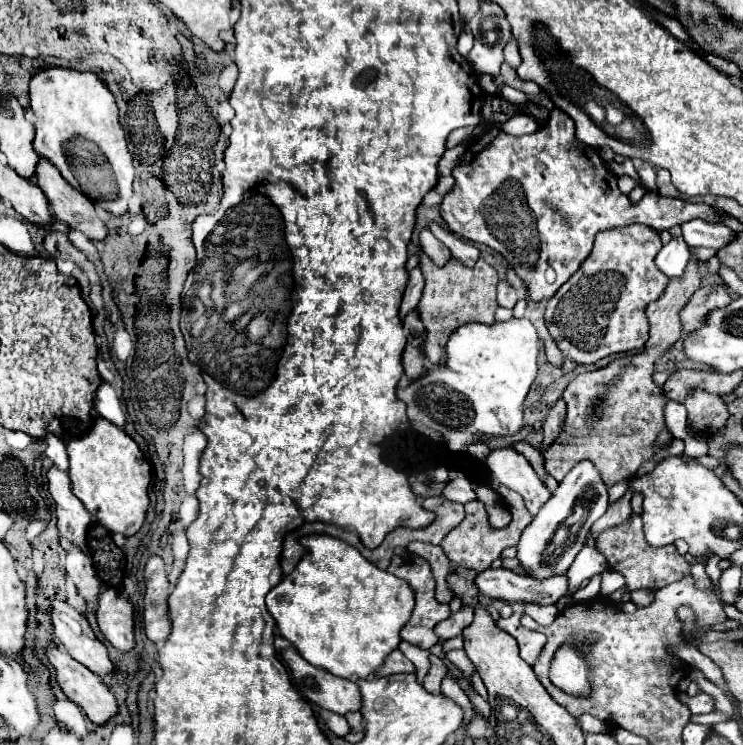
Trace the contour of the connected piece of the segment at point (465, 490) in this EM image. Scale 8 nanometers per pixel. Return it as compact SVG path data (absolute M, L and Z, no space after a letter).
M457 478L449 483L444 489L442 495L454 502L465 504L476 499L474 488L471 481L466 478Z

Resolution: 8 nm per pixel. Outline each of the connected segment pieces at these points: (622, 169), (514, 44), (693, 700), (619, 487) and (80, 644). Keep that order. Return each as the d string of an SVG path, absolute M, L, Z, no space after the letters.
M626 159L626 161L624 161L624 163L620 163L620 165L618 165L618 163L612 163L612 165L610 165L610 169L612 169L616 175L630 175L630 177L632 177L640 187L642 187L642 181L640 181L638 173L634 171L634 167L632 167L630 159Z
M510 39L510 43L506 45L506 63L512 67L520 65L520 47L516 39Z
M678 693L678 699L690 707L692 715L710 713L710 711L714 711L714 705L716 705L714 697L712 695L706 695L706 693L698 693L696 697L688 697L686 693Z
M623 480L609 488L609 505L610 503L614 503L614 501L618 500L626 492L629 484L632 482L633 480Z
M54 599L50 615L54 625L54 635L72 659L88 667L98 677L114 673L114 665L108 657L106 645L98 641L88 621L68 601Z

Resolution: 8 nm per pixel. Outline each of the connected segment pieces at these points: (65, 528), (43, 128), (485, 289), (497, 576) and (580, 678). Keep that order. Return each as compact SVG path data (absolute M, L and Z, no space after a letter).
M52 467L48 471L48 485L50 495L56 503L56 519L58 519L58 533L70 545L78 549L86 549L86 533L90 529L92 517L88 515L82 501L72 493L68 473Z
M44 69L30 81L30 107L34 113L36 127L34 151L48 159L72 187L82 191L98 207L116 217L126 215L128 201L134 195L134 167L132 155L128 151L126 133L118 121L118 107L108 87L94 73L80 73L72 69Z
M420 253L420 267L426 279L424 295L418 303L420 319L428 329L424 357L430 365L440 365L440 359L446 357L446 343L454 329L466 323L484 323L484 325L494 323L498 273L482 259L472 269L464 267L462 263L456 263L456 259L450 259L450 263L446 263L444 269L438 269L424 253Z
M484 569L474 579L478 591L490 599L504 599L512 603L540 603L554 605L570 589L566 575L548 579L522 577L508 569Z
M564 645L552 659L550 681L570 695L588 695L588 671L586 659L582 659L574 647Z

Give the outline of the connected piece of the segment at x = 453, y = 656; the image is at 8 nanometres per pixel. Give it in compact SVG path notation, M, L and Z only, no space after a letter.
M458 649L458 651L448 651L446 653L446 657L456 665L456 667L460 667L464 673L466 673L466 679L470 679L472 677L472 671L474 671L474 665L472 665L472 661L466 657L466 651L464 649Z

